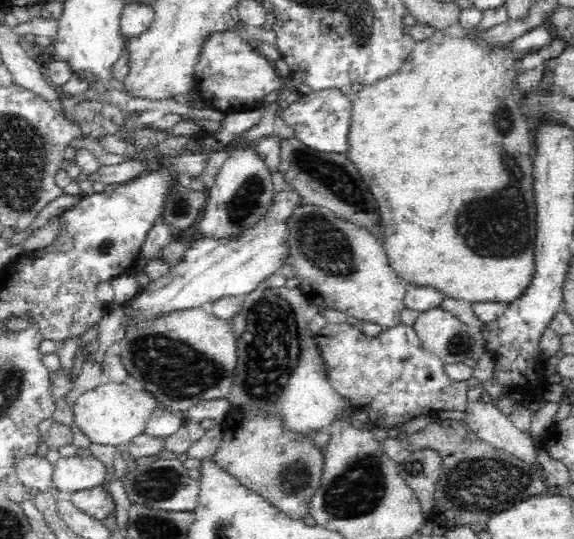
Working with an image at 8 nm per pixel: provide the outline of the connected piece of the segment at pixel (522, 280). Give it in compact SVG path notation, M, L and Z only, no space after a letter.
M439 30L431 38L417 42L399 71L379 82L363 86L352 99L352 119L349 130L347 157L358 168L363 181L375 194L381 208L381 222L393 236L385 236L383 247L391 259L391 267L408 284L435 286L449 297L467 302L510 303L525 294L535 274L536 208L534 203L533 164L529 152L533 150L529 124L523 116L515 90L518 78L519 57L510 44L490 44L483 35L463 34L455 36L449 30Z

